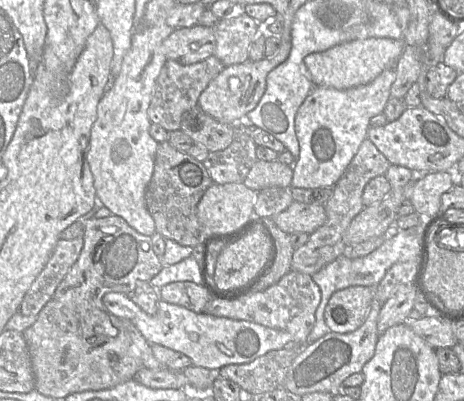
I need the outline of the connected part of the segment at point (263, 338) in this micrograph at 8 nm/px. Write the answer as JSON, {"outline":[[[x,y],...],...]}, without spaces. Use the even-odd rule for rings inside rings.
{"outline":[[[159,300],[158,311],[155,315],[141,312],[132,323],[150,344],[159,344],[181,352],[192,360],[193,365],[219,371],[230,364],[246,364],[272,350],[282,349],[293,344],[289,332],[272,329],[250,321],[233,320],[225,317],[215,317],[206,313],[195,313],[182,306]]]}

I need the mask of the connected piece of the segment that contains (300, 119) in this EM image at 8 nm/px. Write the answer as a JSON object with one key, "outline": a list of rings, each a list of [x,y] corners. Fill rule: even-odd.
{"outline":[[[393,67],[385,69],[365,85],[344,90],[324,86],[313,87],[295,116],[295,132],[300,154],[293,167],[290,187],[320,188],[337,183],[360,144],[367,138],[370,119],[383,112],[395,77]]]}

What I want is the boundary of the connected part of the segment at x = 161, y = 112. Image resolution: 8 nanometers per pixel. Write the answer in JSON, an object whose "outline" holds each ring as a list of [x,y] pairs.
{"outline":[[[213,55],[190,65],[182,65],[176,61],[167,60],[156,79],[147,110],[150,122],[160,125],[168,132],[180,130],[182,114],[198,104],[200,94],[224,67],[224,64]]]}

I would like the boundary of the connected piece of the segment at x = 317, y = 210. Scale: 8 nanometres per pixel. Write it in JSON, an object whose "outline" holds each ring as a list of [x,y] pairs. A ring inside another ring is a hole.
{"outline":[[[293,201],[291,205],[281,213],[271,217],[273,223],[283,232],[305,232],[312,234],[326,221],[324,205],[306,204]]]}

